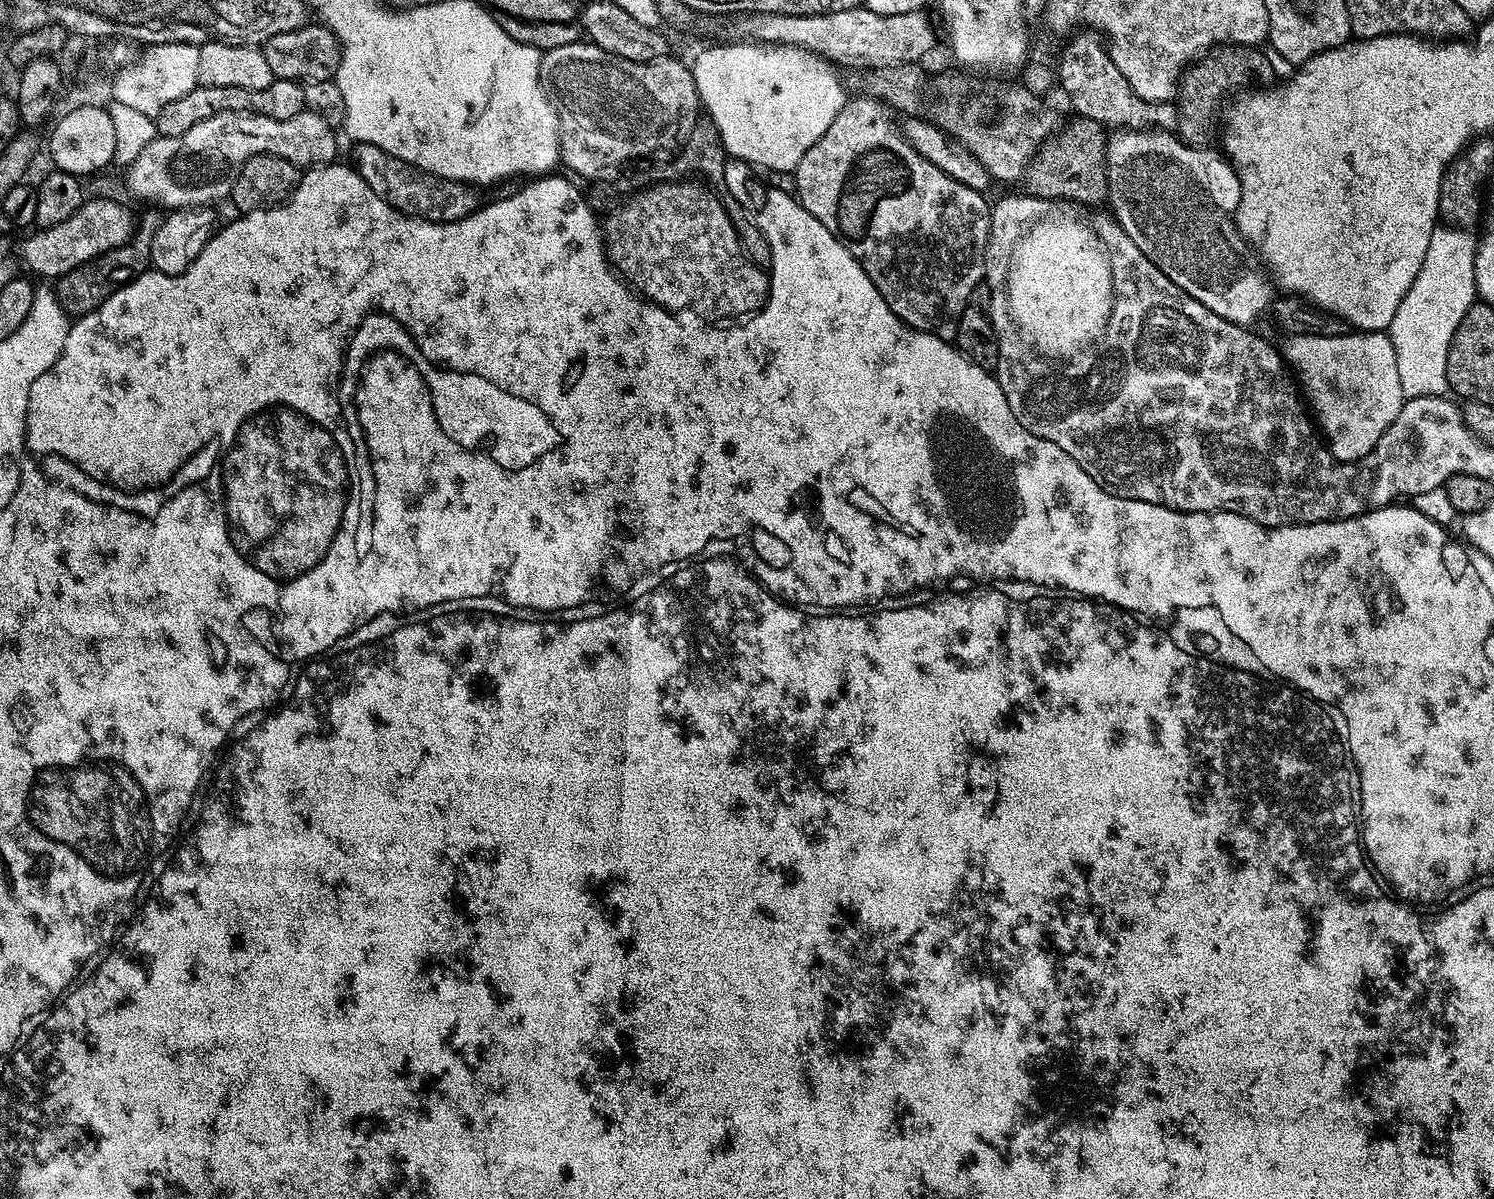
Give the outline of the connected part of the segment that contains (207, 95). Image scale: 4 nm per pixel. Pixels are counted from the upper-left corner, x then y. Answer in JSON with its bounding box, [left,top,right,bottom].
[154,79,305,136]

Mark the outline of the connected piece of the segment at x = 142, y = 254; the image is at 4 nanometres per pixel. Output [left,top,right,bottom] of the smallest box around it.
[54,210,162,318]

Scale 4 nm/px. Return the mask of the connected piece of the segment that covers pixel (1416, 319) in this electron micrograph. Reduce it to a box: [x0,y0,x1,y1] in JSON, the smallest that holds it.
[1386,226,1478,400]

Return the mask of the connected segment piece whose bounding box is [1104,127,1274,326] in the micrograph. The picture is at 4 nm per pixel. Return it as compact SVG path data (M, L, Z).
M1125 127L1113 132L1116 133L1107 137L1104 150L1108 167L1106 204L1122 230L1126 230L1130 242L1134 242L1174 286L1186 290L1186 294L1202 302L1206 310L1235 324L1252 326L1263 312L1265 315L1269 311L1274 288L1258 267L1249 244L1236 229L1234 213L1240 197L1240 183L1232 165L1219 151L1207 152L1207 147L1186 144L1172 130Z

